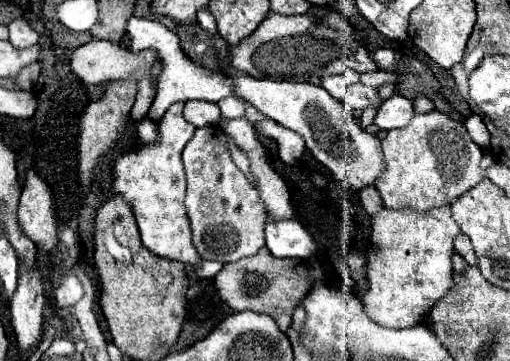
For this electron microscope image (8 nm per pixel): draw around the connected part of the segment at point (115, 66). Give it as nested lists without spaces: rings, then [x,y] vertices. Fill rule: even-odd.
[[[92,38],[88,44],[80,46],[74,50],[72,54],[72,60],[70,60],[70,66],[74,70],[74,74],[86,82],[86,84],[102,84],[102,82],[112,82],[112,80],[124,80],[124,78],[130,78],[134,76],[136,82],[138,82],[138,94],[136,94],[136,102],[134,102],[134,112],[132,112],[132,118],[134,120],[142,120],[152,102],[154,102],[154,88],[152,88],[152,80],[150,80],[150,72],[152,72],[152,66],[158,62],[158,54],[154,50],[142,50],[142,52],[132,52],[130,48],[124,48],[120,44],[114,44],[110,40],[96,40]]]

